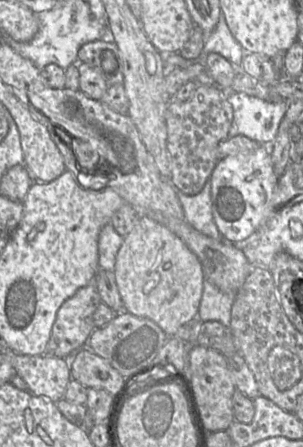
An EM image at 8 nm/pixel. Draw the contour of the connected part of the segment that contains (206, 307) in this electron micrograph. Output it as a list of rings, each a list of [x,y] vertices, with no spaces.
[[[205,279],[197,318],[202,322],[218,321],[229,327],[235,294],[223,292]]]

